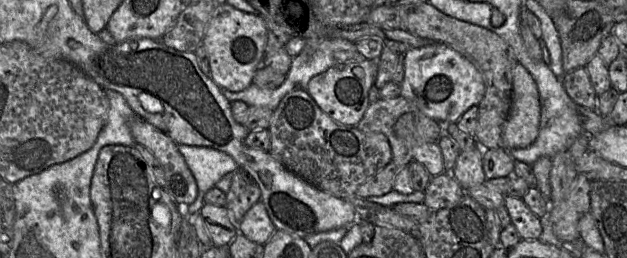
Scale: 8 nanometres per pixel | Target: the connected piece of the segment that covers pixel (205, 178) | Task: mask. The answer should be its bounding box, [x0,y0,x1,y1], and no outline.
[178,144,239,214]

